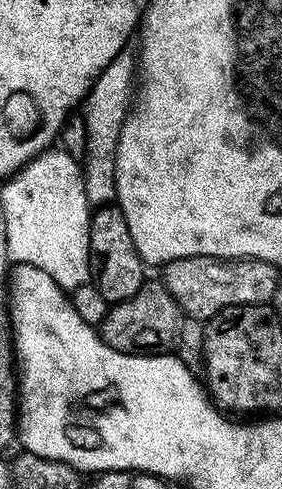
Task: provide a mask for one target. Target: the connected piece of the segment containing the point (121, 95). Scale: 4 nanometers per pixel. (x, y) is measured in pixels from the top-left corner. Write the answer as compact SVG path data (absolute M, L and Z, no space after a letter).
M125 49L102 71L86 96L84 109L84 157L82 173L85 185L83 200L92 207L103 207L116 201L116 151L121 127L134 101L137 62L135 54Z

